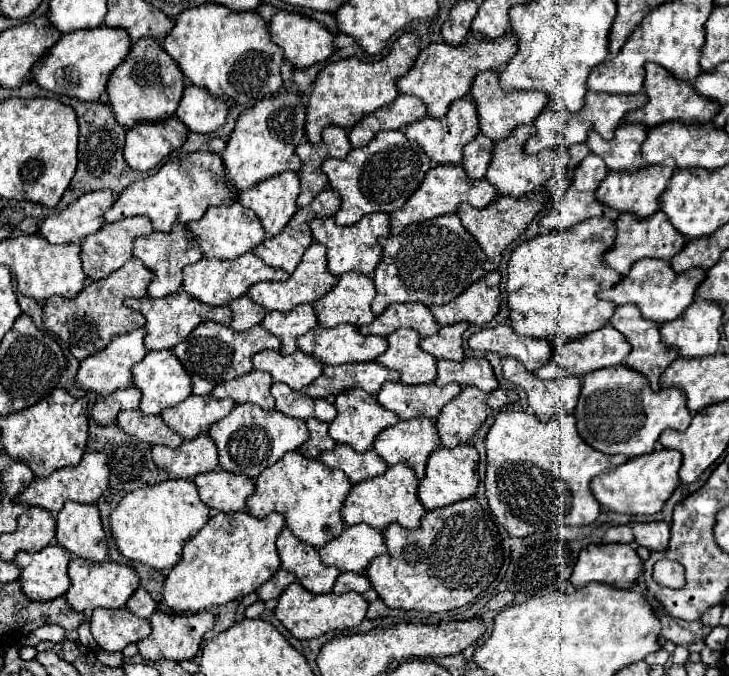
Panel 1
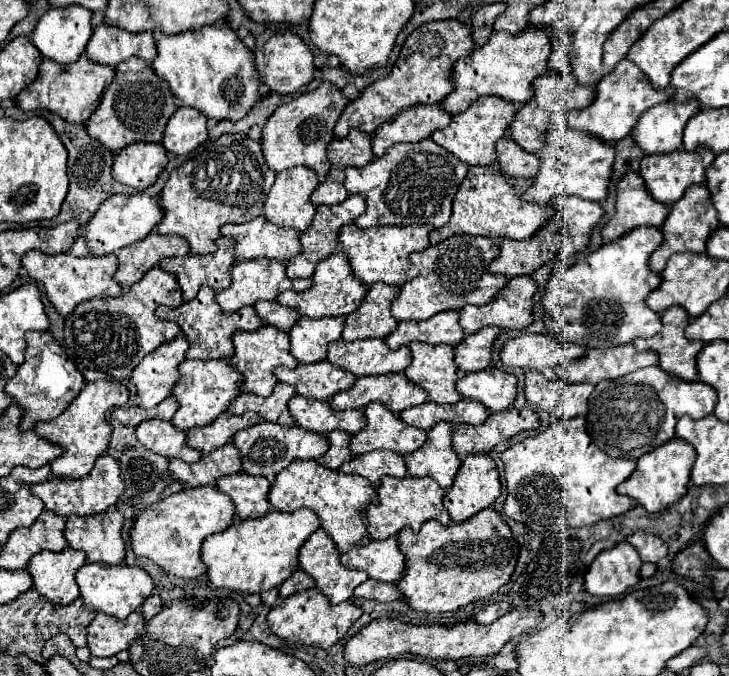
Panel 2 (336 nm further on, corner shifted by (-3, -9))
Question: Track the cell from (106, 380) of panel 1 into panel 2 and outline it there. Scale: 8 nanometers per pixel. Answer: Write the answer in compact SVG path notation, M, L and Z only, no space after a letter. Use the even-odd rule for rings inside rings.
M178 334L174 340L164 342L162 346L146 354L146 358L132 370L130 382L136 386L140 408L152 408L166 396L170 396L172 386L178 380L176 366L184 360L186 348L186 338Z

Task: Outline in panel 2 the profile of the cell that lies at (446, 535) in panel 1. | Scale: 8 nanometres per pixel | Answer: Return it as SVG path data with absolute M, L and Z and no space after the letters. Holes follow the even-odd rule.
M492 508L462 524L444 526L428 520L418 534L404 526L398 532L398 548L406 558L406 568L396 586L416 612L454 612L498 592L510 580L518 560L518 544L508 524Z

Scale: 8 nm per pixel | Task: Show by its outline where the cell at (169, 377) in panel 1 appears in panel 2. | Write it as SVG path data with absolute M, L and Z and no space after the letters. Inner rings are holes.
M184 360L178 366L178 374L180 378L172 388L172 396L180 408L170 422L180 430L190 430L194 426L206 426L214 422L222 412L226 412L230 400L240 394L238 384L242 376L232 370L228 360Z

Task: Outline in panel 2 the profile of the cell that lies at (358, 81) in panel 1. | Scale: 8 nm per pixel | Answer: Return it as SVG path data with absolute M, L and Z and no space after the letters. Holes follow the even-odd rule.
M442 20L442 22L428 22L416 28L402 46L402 52L392 68L392 72L376 80L374 84L366 86L360 92L360 98L348 102L344 114L334 126L336 138L346 138L350 128L358 128L366 134L374 134L376 128L386 122L388 118L396 116L404 106L414 104L436 104L446 94L452 92L450 70L454 62L466 54L470 54L474 42L470 38L470 28L458 20Z

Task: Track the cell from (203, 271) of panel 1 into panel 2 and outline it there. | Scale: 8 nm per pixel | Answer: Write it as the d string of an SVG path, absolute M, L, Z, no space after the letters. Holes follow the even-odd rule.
M248 260L248 262L238 262L230 270L232 284L216 294L216 302L224 312L236 312L244 306L252 306L258 300L276 300L280 292L292 290L300 292L308 290L312 286L310 280L290 280L284 274L284 262L272 262L272 260Z

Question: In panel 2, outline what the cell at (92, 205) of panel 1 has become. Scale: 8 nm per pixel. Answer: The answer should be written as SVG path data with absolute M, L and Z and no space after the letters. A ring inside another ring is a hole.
M114 194L104 204L100 204L96 214L90 218L86 232L84 232L86 246L96 256L114 254L120 248L146 238L154 230L154 226L160 222L160 218L162 218L162 210L156 198L150 198L146 194L132 194L132 196Z

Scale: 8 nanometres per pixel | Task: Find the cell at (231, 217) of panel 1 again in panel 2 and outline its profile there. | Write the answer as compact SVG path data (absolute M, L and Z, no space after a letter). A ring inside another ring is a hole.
M258 216L246 224L226 224L220 228L220 234L236 240L236 262L258 258L288 260L300 252L298 232L270 224L264 216Z

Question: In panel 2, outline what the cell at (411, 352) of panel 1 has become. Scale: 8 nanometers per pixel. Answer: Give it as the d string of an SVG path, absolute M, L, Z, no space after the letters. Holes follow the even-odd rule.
M412 342L410 344L412 362L404 370L404 376L422 388L428 394L430 402L436 404L454 404L460 400L460 394L456 392L456 366L454 366L454 348L448 344L422 344Z

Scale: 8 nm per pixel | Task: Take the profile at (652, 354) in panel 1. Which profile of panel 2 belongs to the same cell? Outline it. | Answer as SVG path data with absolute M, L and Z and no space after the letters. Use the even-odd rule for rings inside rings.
M672 306L662 314L662 330L652 338L636 338L634 346L640 350L654 350L660 356L660 368L680 380L696 380L696 354L704 348L704 342L684 338L684 326L690 316Z

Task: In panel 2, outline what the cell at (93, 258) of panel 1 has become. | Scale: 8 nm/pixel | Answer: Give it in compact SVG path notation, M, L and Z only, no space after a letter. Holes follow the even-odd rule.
M150 232L144 240L124 246L118 252L118 270L114 274L116 282L124 288L132 286L142 278L144 272L158 266L160 258L166 256L186 256L190 252L188 242L180 236L162 236Z

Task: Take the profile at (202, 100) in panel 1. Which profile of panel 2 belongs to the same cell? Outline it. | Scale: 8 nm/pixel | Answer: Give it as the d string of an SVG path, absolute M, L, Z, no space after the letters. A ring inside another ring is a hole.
M180 106L172 116L172 122L168 122L166 126L162 146L170 154L190 154L194 148L208 140L206 122L208 120L200 110Z

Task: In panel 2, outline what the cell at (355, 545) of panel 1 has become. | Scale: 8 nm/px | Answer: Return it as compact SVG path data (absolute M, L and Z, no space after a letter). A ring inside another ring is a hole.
M394 536L386 540L370 540L366 546L352 548L340 556L340 564L354 570L364 570L368 578L380 582L398 582L404 572L404 554L398 550Z

